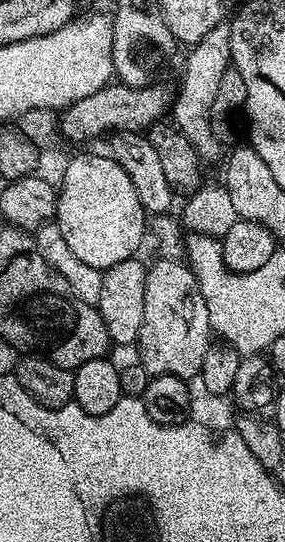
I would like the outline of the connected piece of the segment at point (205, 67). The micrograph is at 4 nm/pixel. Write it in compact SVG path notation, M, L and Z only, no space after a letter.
M220 23L207 37L192 44L188 48L189 56L185 59L185 72L181 75L181 89L177 93L177 101L171 105L171 119L177 130L185 135L187 141L194 148L197 158L201 161L213 159L220 153L221 147L217 144L213 122L209 120L209 110L215 105L219 93L219 80L231 65L231 33L229 23Z

